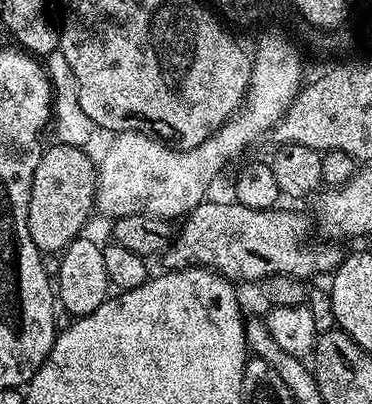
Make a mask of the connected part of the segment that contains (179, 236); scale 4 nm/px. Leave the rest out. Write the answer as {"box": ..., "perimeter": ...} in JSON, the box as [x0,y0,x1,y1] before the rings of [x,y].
{"box":[162,200,346,283],"perimeter":[[[204,200],[183,218],[181,225],[184,226],[178,229],[171,245],[162,254],[165,270],[203,267],[213,269],[233,283],[259,283],[275,273],[291,273],[301,279],[316,277],[319,273],[328,275],[346,256],[345,250],[340,250],[336,243],[307,245],[304,232],[308,225],[310,229],[309,218],[307,221],[292,209],[251,209],[239,203],[227,205],[224,201],[212,200]]]}

